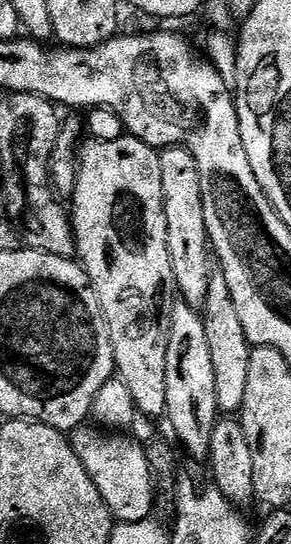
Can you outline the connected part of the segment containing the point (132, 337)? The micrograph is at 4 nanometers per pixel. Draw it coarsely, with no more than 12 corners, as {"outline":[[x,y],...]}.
{"outline":[[88,140],[69,201],[136,410],[177,304],[156,146]]}

